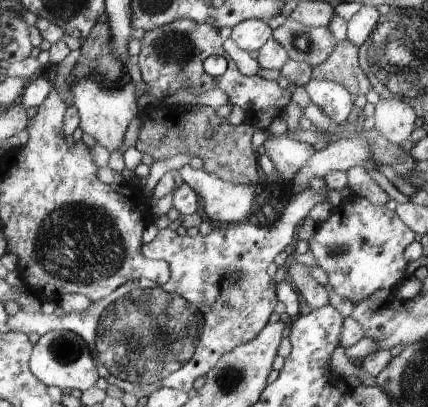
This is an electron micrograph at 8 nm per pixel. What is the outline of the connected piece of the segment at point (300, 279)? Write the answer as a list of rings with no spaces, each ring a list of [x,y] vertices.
[[[290,259],[286,267],[293,286],[299,290],[299,294],[305,298],[305,302],[313,311],[329,305],[329,291],[313,279],[307,265]]]

